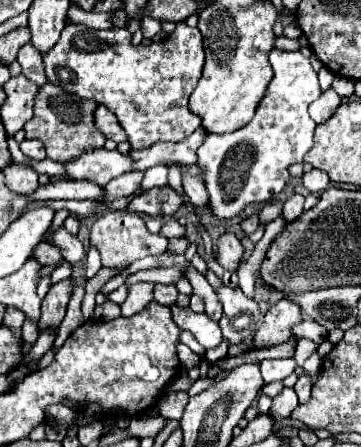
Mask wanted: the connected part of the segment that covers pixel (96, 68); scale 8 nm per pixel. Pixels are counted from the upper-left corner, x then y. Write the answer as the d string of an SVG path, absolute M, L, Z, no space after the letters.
M180 21L176 25L176 31L164 41L152 45L132 45L128 29L98 31L86 25L66 25L60 41L46 53L44 67L50 83L78 97L88 97L100 105L106 105L118 117L132 149L146 149L158 141L178 143L190 137L190 133L194 133L202 125L202 117L190 113L188 105L188 97L194 91L204 69L202 35L196 27L188 27L184 21Z

